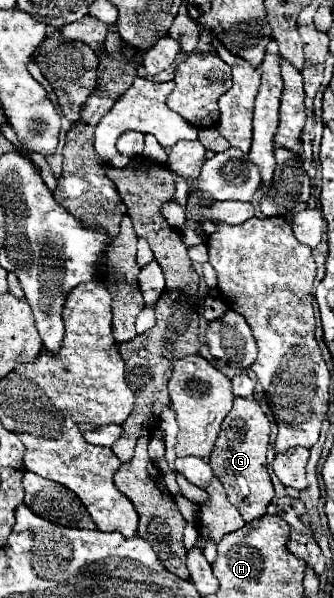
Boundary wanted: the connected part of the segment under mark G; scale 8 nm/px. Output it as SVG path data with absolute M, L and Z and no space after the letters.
M235 398L235 404L227 418L223 420L219 438L211 452L213 474L225 486L227 498L233 506L241 510L245 522L261 518L267 510L267 504L273 498L273 482L267 472L267 446L269 446L271 422L261 410L255 398Z

